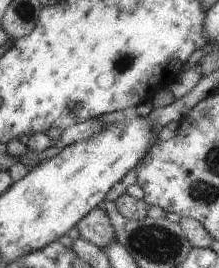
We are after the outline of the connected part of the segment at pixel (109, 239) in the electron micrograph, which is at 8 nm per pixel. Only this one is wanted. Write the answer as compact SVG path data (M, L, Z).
M98 206L95 210L85 215L78 224L82 238L98 244L98 247L106 250L108 245L118 241L116 227L110 219L110 215Z

